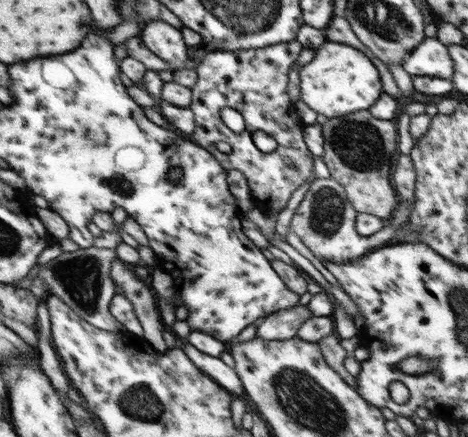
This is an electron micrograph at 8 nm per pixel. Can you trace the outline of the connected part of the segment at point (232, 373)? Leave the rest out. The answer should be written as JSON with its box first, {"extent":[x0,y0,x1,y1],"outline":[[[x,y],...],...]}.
{"extent":[183,344,245,396],"outline":[[[185,344],[183,350],[203,373],[213,377],[222,388],[230,389],[230,392],[234,392],[236,396],[245,391],[236,371],[226,365],[220,357],[204,354],[192,344]]]}

